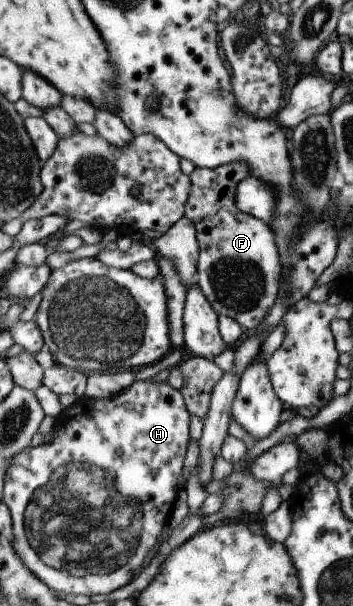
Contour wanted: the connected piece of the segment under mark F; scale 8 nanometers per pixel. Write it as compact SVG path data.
M242 160L218 165L216 168L195 167L189 174L191 190L184 208L184 216L194 225L199 242L196 272L198 288L218 314L236 319L244 333L258 328L264 322L264 317L270 312L278 296L280 279L280 254L276 248L272 228L263 220L240 212L234 200L236 188L247 176L248 166Z

